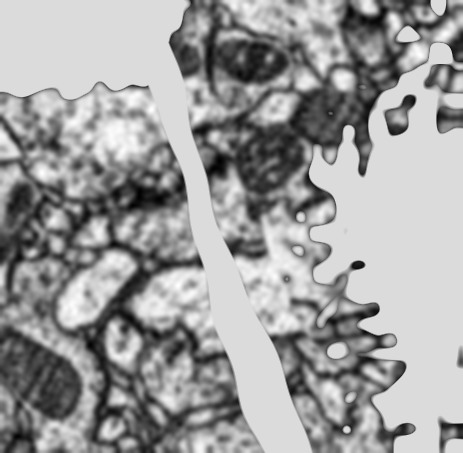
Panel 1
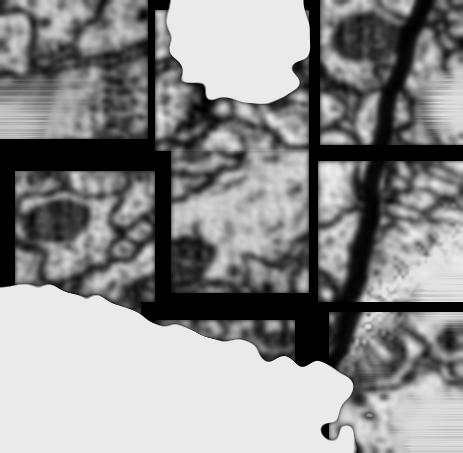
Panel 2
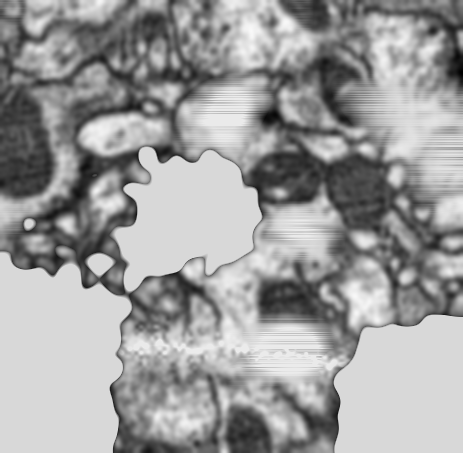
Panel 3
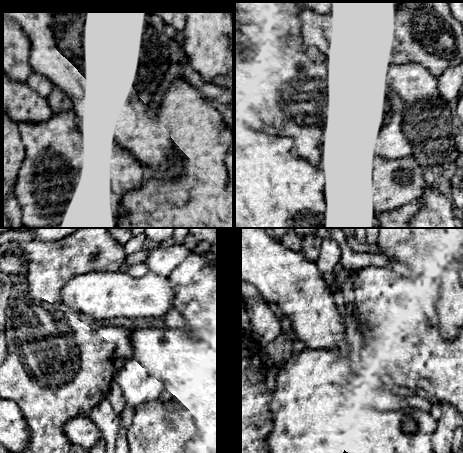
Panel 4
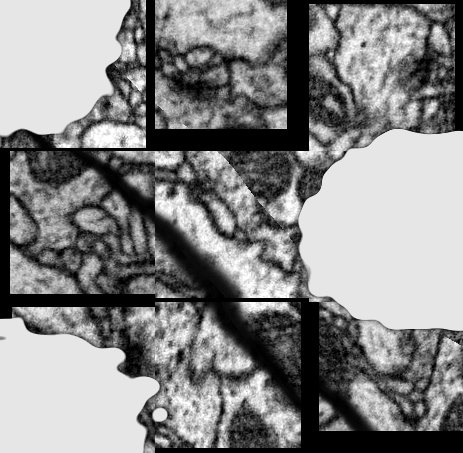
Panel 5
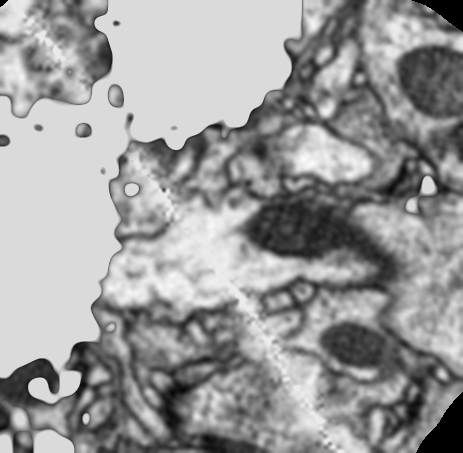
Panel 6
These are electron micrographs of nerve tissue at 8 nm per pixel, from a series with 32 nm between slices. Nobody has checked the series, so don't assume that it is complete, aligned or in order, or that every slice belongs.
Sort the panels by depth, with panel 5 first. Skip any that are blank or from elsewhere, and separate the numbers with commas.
5, 4, 1, 3, 6, 2

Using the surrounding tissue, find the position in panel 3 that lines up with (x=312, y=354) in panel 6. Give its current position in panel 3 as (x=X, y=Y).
(x=216, y=405)

